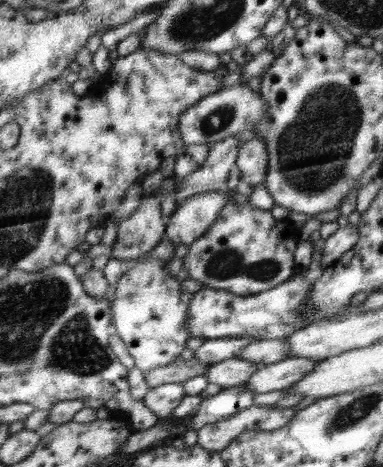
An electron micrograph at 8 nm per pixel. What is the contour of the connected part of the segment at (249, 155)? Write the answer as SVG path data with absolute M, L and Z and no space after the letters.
M258 138L243 141L242 149L235 163L241 179L252 186L264 181L267 174L268 152L266 144Z

